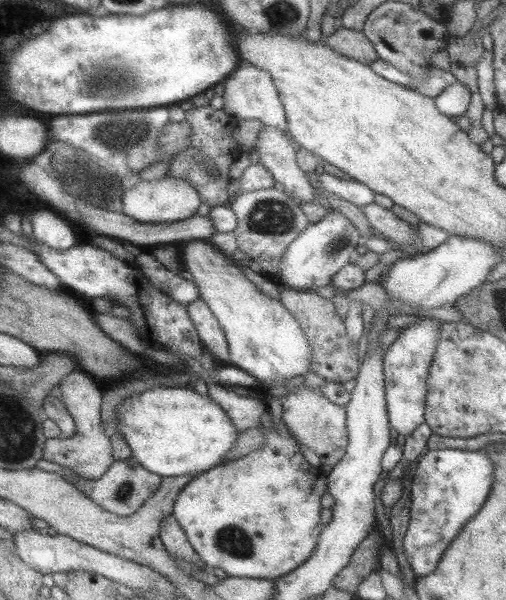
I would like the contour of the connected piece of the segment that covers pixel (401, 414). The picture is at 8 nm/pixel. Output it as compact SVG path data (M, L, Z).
M422 317L419 322L399 329L400 334L388 346L382 358L384 399L389 426L402 436L408 436L416 426L424 422L426 378L441 323L432 317Z

